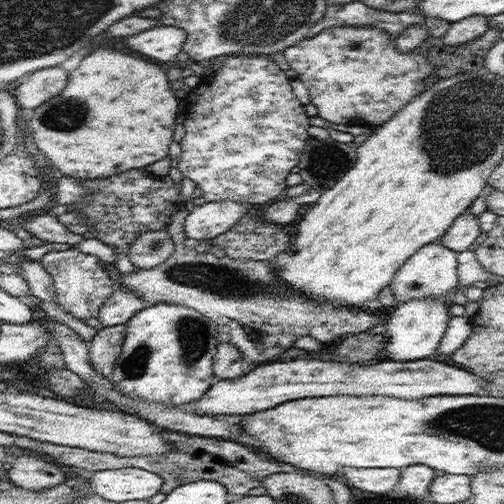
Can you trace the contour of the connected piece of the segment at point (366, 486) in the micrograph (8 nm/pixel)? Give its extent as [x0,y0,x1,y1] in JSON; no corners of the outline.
[342,466,402,492]

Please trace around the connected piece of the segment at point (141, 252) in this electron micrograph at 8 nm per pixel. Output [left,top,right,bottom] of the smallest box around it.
[127,230,174,268]

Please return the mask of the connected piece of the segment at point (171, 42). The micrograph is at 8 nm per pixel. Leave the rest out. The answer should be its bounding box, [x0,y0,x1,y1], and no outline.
[126,26,186,62]

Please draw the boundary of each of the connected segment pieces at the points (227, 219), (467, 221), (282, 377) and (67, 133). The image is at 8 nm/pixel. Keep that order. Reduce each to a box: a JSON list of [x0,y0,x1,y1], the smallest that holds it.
[[185,199,257,241],[438,210,482,254],[187,358,487,416],[30,48,178,180]]

